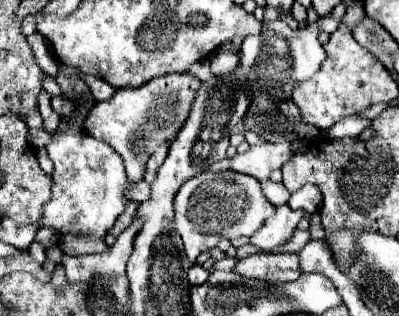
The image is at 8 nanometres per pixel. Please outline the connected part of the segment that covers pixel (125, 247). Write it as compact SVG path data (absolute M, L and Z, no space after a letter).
M135 218L133 224L117 236L117 242L103 254L89 254L89 256L67 256L62 262L69 282L89 282L97 276L123 276L125 264L131 254L133 238L139 232L139 220Z

